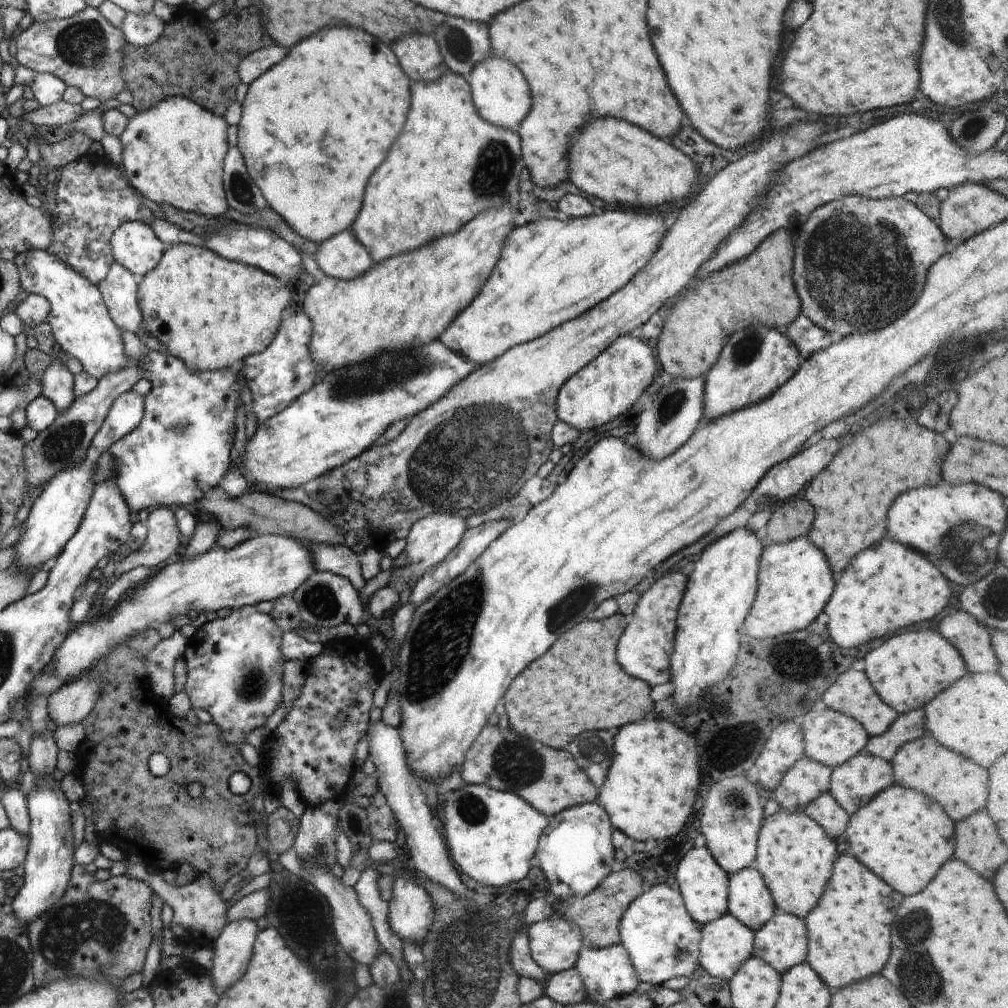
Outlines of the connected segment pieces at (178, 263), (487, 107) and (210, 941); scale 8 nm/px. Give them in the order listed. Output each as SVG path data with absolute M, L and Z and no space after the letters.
M176 244L170 249L166 249L162 254L161 260L154 270L139 278L139 288L137 298L140 304L140 311L143 317L143 326L146 331L154 338L158 339L172 357L184 360L186 366L196 371L216 371L225 370L235 364L241 364L246 356L251 356L263 352L275 338L277 329L282 321L283 313L292 307L291 293L285 284L276 276L263 272L261 269L232 260L224 260L218 254L212 253L209 249L198 247L197 245Z
M492 55L488 60L476 64L467 79L471 88L472 102L478 114L494 126L517 133L520 122L524 122L532 108L530 88L522 72L512 62Z
M136 856L127 857L128 870L126 876L144 881L152 886L163 902L167 902L173 910L173 918L170 923L170 930L176 938L187 948L199 949L202 947L214 947L217 935L224 930L227 918L226 912L229 903L220 898L220 891L214 888L212 878L208 874L197 874L192 882L184 886L172 886L167 884L159 874L154 874L146 868L146 864Z

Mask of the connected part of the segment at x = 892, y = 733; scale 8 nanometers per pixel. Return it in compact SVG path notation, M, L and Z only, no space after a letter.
M923 708L899 714L884 734L869 736L865 752L891 762L901 746L928 733Z

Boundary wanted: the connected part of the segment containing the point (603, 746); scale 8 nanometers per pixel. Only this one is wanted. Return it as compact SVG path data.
M582 732L566 746L566 750L572 754L576 764L590 778L590 782L599 789L606 780L608 768L614 758L612 734L610 732Z

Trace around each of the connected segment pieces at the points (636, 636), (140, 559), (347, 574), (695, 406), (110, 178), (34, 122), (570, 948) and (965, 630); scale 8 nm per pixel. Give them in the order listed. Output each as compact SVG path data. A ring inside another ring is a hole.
M668 572L661 576L640 595L640 600L631 614L624 634L618 640L616 660L634 678L639 678L654 687L670 681L670 654L674 652L678 609L687 585L687 575Z
M154 507L149 510L148 520L144 525L148 528L146 542L138 551L126 553L123 561L114 564L114 576L109 583L113 583L121 576L125 577L126 573L135 567L146 566L157 571L178 551L181 533L174 508Z
M301 541L306 547L310 546L313 553L315 570L333 573L346 578L356 591L362 590L367 580L364 580L360 561L350 547L345 545L313 544Z
M704 376L698 378L672 378L653 398L652 407L639 414L639 422L634 430L636 446L650 456L664 458L682 446L702 424L704 418Z
M104 152L100 155L86 154L82 159L68 164L63 170L60 170L56 183L58 185L56 186L56 209L52 212L55 240L46 251L54 253L56 257L66 261L72 269L82 273L91 284L96 286L107 279L111 265L114 263L111 237L116 228L129 221L139 221L151 225L156 219L151 210L144 206L132 192L132 186L128 187L122 180L123 168L120 166L111 162Z
M61 100L46 107L36 108L32 112L24 112L23 116L28 124L34 127L49 125L55 128L72 124L83 112L80 105L72 105Z
M556 912L529 925L527 937L531 958L548 976L574 968L583 947L580 928Z
M962 610L948 614L940 622L939 633L958 650L968 671L998 673L990 630L973 616Z

